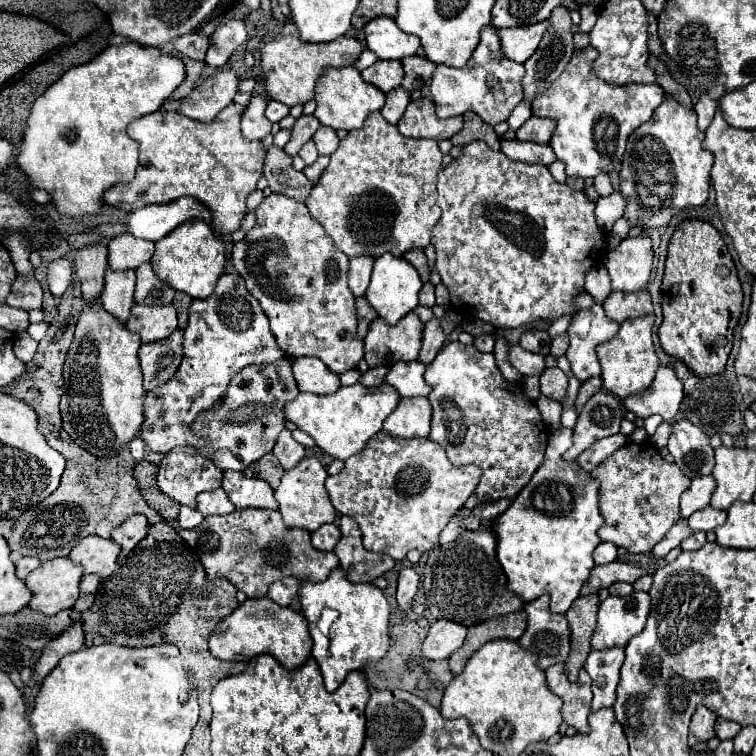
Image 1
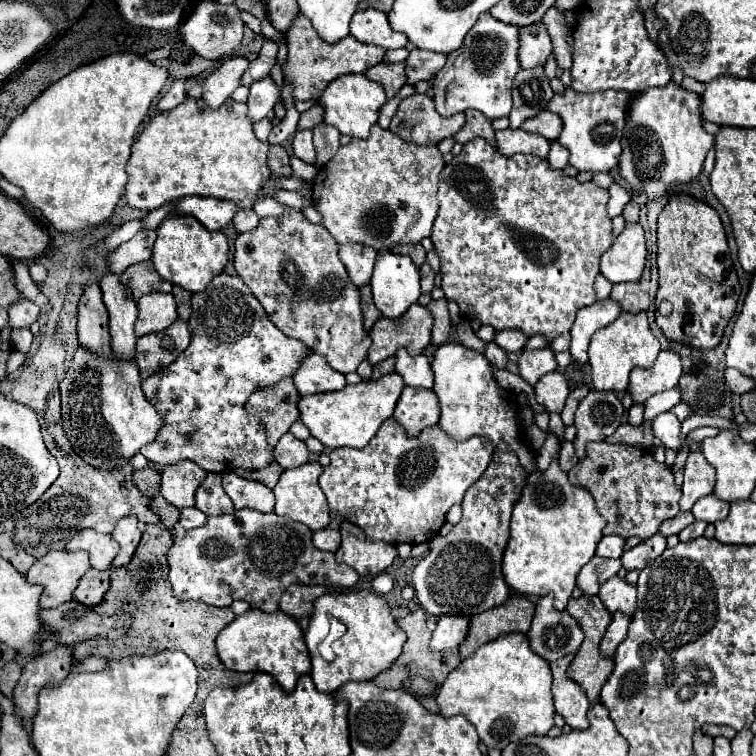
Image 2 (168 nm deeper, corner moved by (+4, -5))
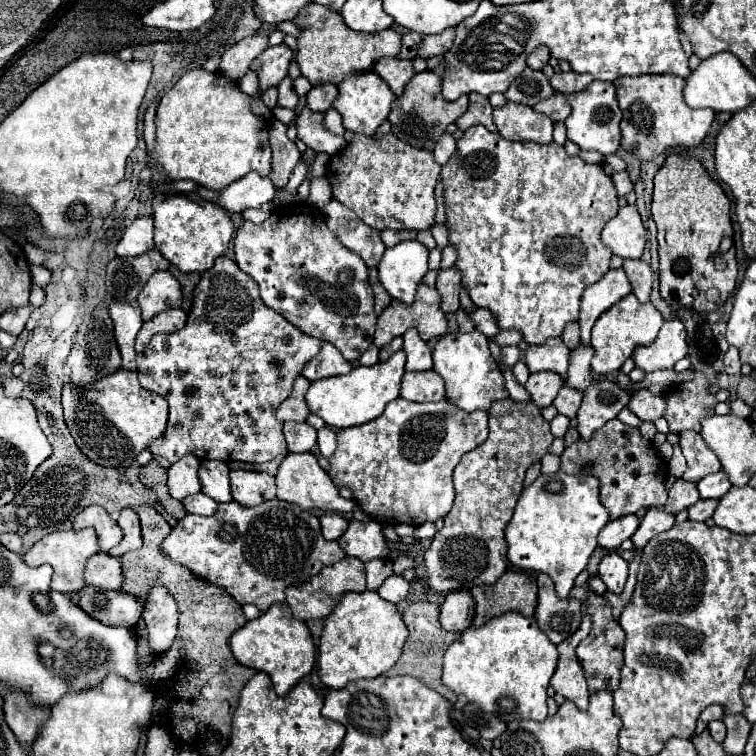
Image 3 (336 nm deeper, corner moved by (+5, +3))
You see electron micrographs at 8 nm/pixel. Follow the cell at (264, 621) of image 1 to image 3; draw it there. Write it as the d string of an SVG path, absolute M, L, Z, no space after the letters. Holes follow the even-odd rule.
M286 602L272 604L262 616L238 628L230 636L228 646L240 664L266 672L272 678L272 686L278 696L288 694L296 682L306 678L312 672L316 660L316 646L310 630L302 620L296 620L292 616L290 606Z

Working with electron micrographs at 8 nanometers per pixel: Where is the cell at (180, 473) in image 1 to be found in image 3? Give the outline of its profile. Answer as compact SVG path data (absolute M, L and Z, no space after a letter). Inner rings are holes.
M194 454L182 456L178 462L174 462L168 468L168 488L172 498L184 500L186 496L200 492L198 468L200 468L200 460Z

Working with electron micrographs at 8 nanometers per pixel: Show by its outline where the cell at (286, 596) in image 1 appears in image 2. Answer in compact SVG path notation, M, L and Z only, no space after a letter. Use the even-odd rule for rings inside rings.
M293 584L289 586L281 600L279 600L279 610L293 616L293 618L303 618L313 614L313 602L323 596L325 592L341 592L341 588L327 588L327 586L303 586L303 584Z

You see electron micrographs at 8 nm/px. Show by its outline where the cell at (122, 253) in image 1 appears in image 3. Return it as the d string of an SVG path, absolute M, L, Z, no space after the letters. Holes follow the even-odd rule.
M140 216L136 218L124 232L122 240L118 242L116 246L116 254L120 258L126 258L126 256L138 256L138 254L144 254L146 250L154 248L154 242L152 242L152 232L154 232L154 222L152 222L152 216Z

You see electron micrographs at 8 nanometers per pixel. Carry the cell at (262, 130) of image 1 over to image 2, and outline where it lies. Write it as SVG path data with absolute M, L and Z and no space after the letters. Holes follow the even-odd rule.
M271 76L255 80L251 84L251 94L247 100L251 122L265 118L273 110L273 106L277 104L277 100L279 100L279 88Z

